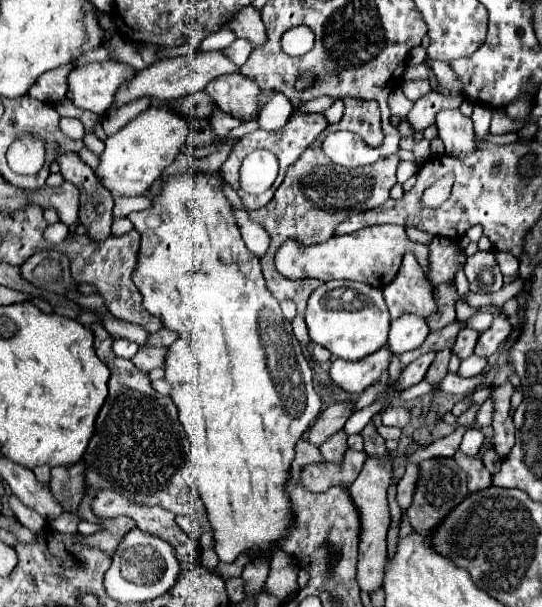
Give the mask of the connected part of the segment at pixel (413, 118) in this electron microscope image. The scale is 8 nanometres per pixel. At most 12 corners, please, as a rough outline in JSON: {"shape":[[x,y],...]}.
{"shape":[[430,90],[408,114],[414,130],[434,124],[444,108],[458,108],[464,98]]}

